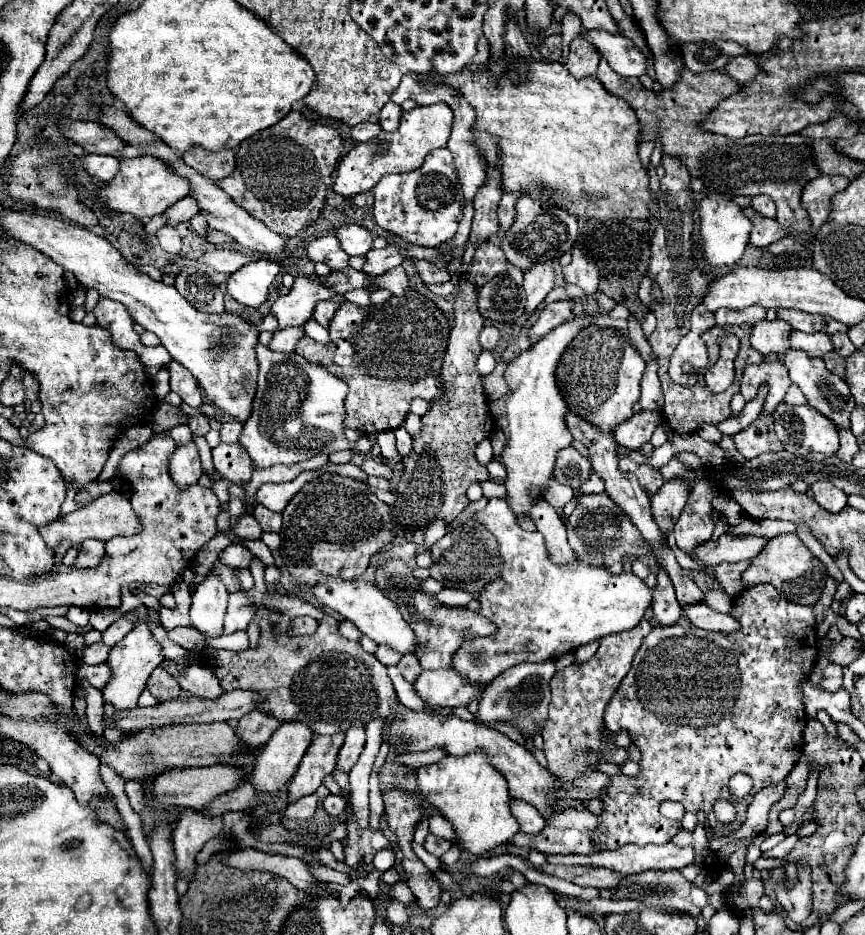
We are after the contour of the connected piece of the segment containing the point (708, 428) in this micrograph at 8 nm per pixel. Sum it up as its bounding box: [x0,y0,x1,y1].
[697,424,723,443]

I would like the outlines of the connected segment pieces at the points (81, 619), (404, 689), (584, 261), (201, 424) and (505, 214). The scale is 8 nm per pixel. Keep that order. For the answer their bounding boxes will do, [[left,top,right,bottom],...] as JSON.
[[67,606,89,626],[389,666,453,716],[563,246,599,294],[187,414,211,436],[497,192,521,230]]

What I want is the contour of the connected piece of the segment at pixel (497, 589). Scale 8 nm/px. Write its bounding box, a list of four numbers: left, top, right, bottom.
[453,498,655,684]

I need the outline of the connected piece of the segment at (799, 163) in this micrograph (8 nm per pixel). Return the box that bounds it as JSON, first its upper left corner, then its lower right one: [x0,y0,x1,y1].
[597,60,821,236]

